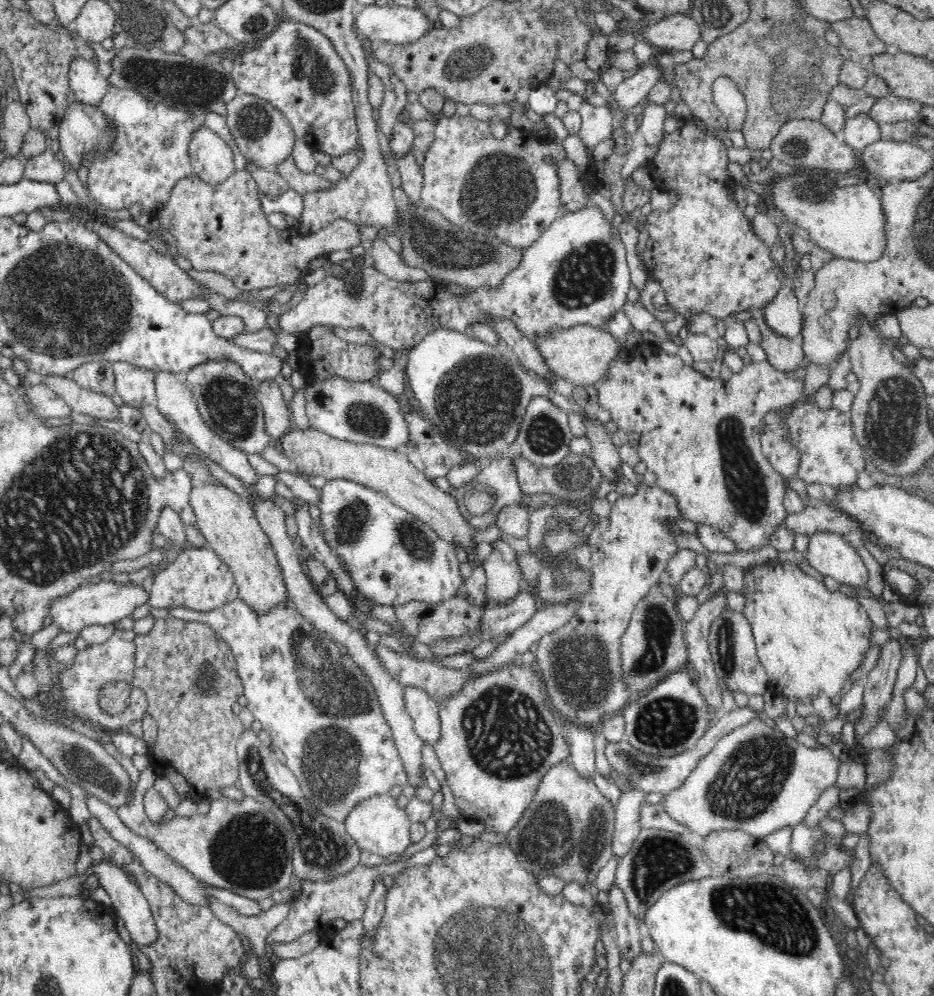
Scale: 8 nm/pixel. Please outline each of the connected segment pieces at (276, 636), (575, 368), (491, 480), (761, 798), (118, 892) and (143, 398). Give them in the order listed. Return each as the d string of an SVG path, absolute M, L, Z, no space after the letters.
M240 598L210 612L184 607L170 608L169 612L171 617L210 625L226 641L236 659L236 673L242 680L248 710L270 735L272 748L284 753L285 765L297 778L303 795L314 810L343 822L358 802L383 795L393 786L408 782L393 732L384 719L375 688L370 688L368 677L353 660L348 666L339 645L312 626L290 601L274 606L268 614L256 614Z
M590 325L556 329L543 337L531 338L531 341L538 347L553 374L583 387L587 384L597 386L602 378L607 377L610 361L626 351L624 342L614 339L608 330Z
M498 458L486 461L486 464L472 482L464 484L466 492L480 492L490 498L494 507L496 498L496 508L504 509L508 506L519 505L522 492L516 469L514 469L514 458Z
M753 721L749 724L738 726L728 733L725 733L724 738L720 738L718 742L713 746L712 750L708 754L704 754L688 778L685 778L682 782L682 786L678 786L676 790L667 793L666 798L660 802L664 805L664 809L668 812L668 815L674 819L674 821L680 823L680 825L686 825L688 831L695 832L702 838L707 835L710 831L719 830L743 830L744 832L754 835L758 839L768 836L775 830L780 830L784 827L793 827L795 824L804 821L804 817L810 807L818 800L818 797L828 786L834 786L837 783L838 768L840 768L840 760L837 757L837 749L831 748L831 746L825 747L820 745L819 748L811 748L806 746L804 743L798 743L794 738L786 737L778 729L772 729L767 726L764 722Z
M96 853L95 861L87 871L83 875L78 876L80 882L84 883L90 875L98 877L100 887L110 897L110 906L113 906L115 909L114 913L116 917L124 921L124 925L128 929L130 938L134 941L134 944L138 945L138 947L148 947L156 943L159 933L156 929L150 903L146 901L146 897L140 891L140 887L138 887L130 875L124 872L119 866L116 866L112 860L107 860L102 854L98 853Z
M113 362L115 392L125 404L148 406L156 403L155 371L142 368L129 362Z

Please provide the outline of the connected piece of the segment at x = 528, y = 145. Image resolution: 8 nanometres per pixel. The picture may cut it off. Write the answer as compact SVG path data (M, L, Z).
M454 114L440 118L435 122L435 137L421 164L423 186L420 202L426 209L437 210L446 221L466 232L496 237L498 241L504 241L514 248L528 248L558 217L558 208L562 205L560 175L556 171L556 165L546 161L546 157L564 160L567 155L565 143L561 140L549 143L540 141L532 129L510 128L504 138L496 139L490 133L490 123L476 120L472 115L460 118L458 114Z

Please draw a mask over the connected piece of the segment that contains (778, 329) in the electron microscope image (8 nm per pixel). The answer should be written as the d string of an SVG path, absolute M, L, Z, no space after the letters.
M781 286L774 300L762 308L764 323L782 337L797 338L802 330L802 313L794 289Z

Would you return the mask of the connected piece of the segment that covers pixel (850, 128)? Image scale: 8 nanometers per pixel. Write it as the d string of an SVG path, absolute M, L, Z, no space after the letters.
M868 113L847 118L843 126L844 142L860 156L864 148L881 138L881 125L876 123Z

